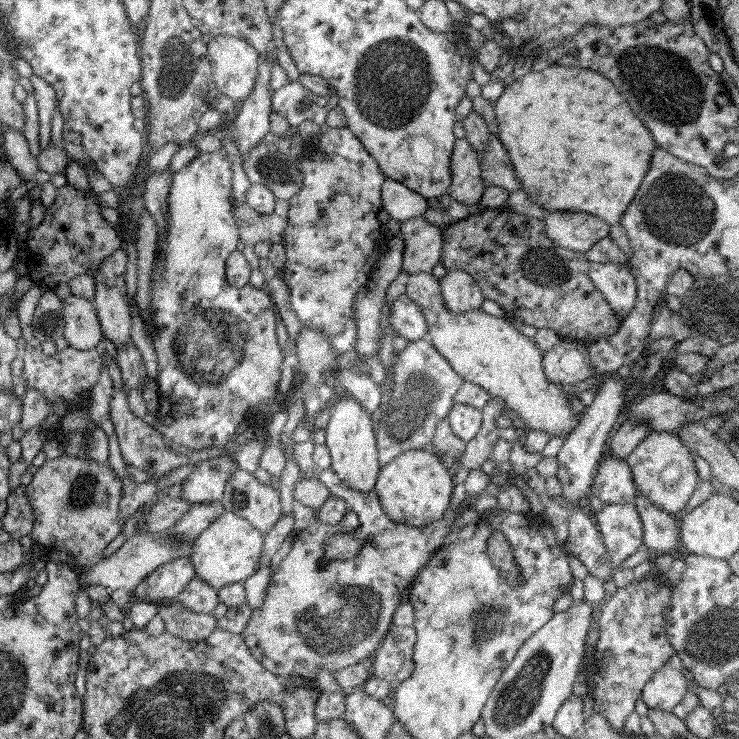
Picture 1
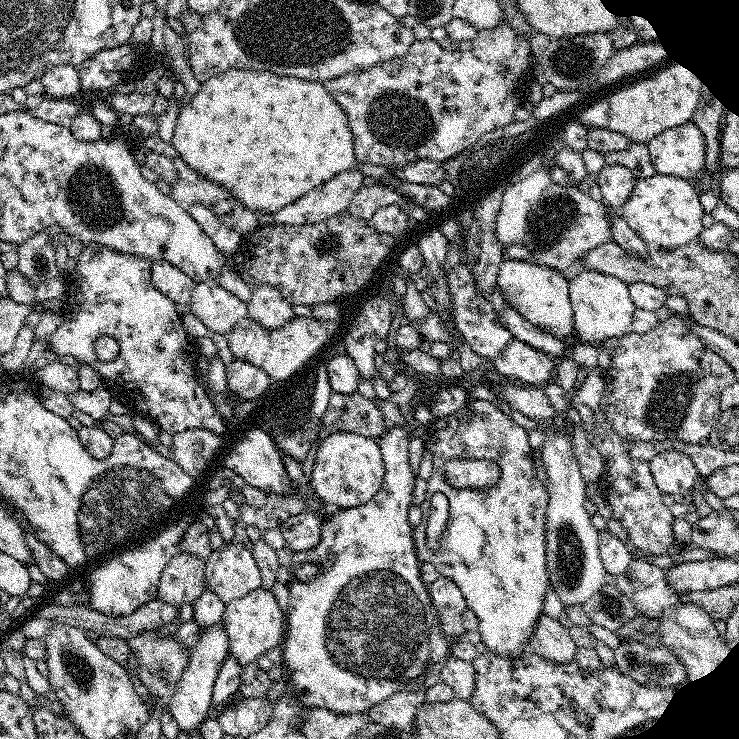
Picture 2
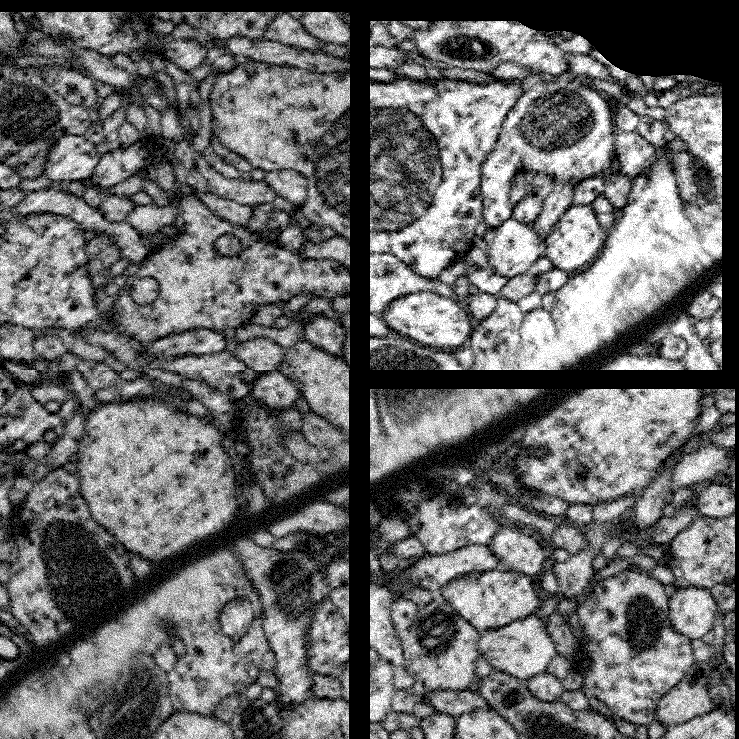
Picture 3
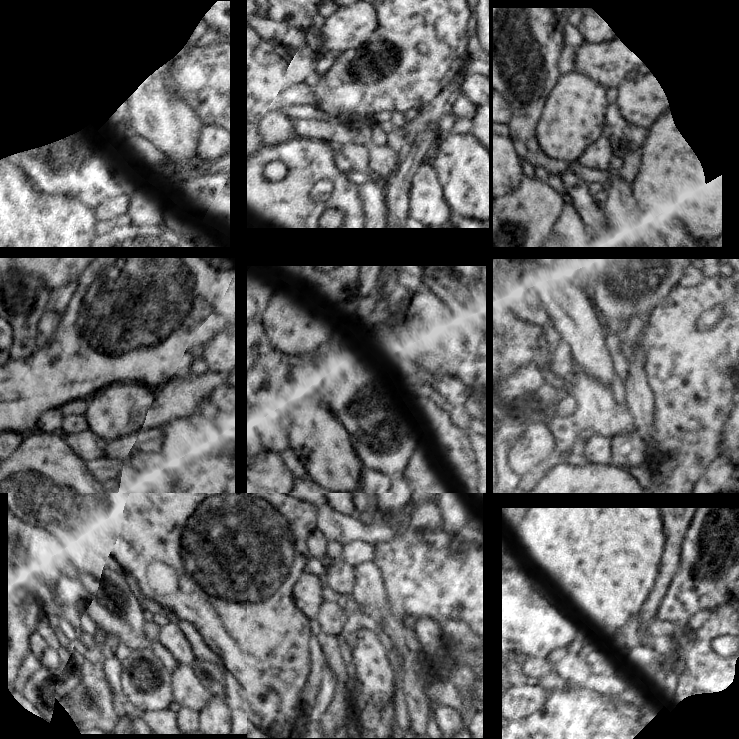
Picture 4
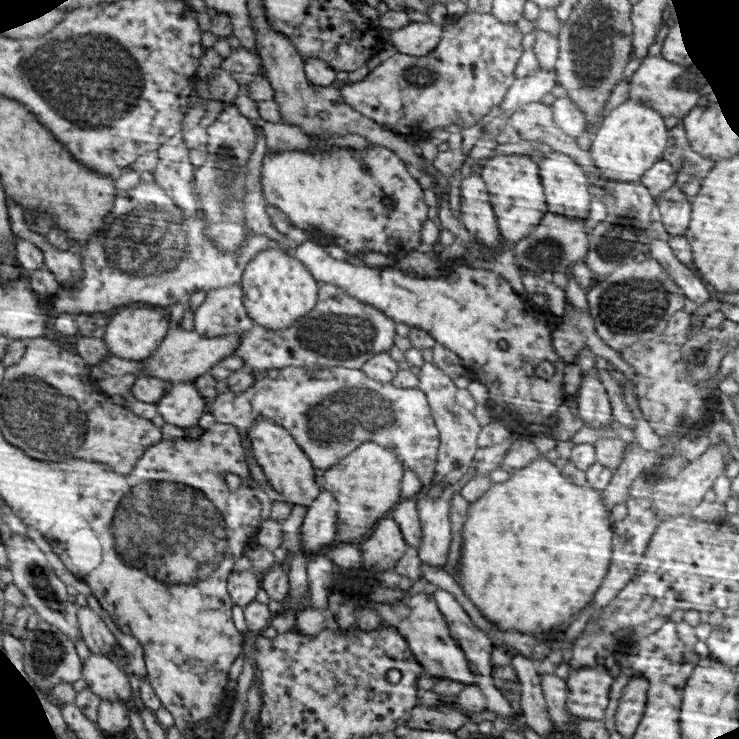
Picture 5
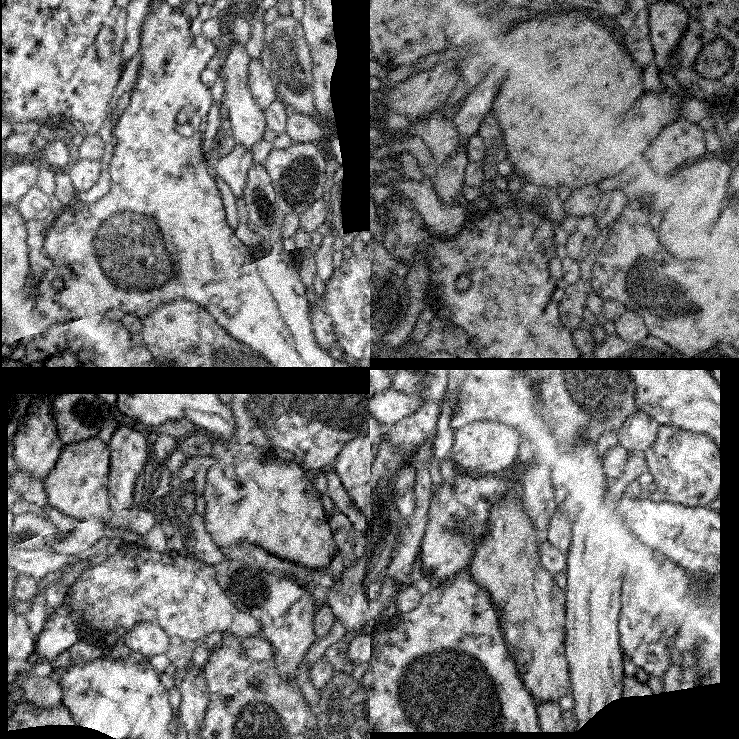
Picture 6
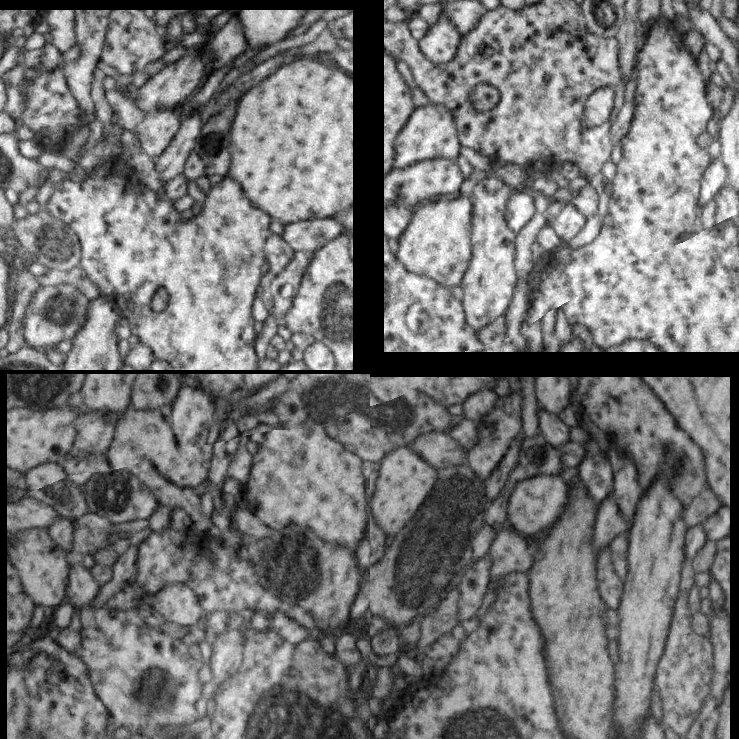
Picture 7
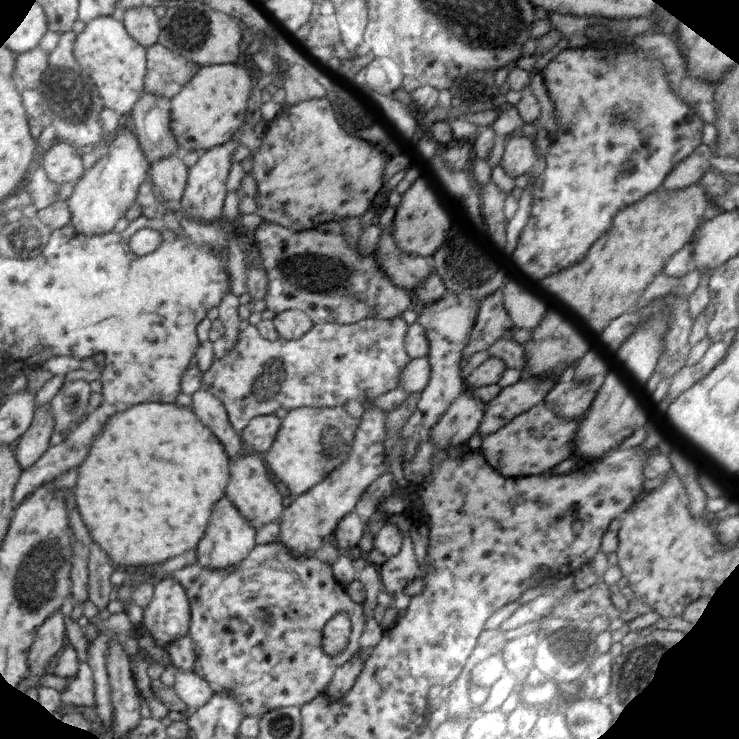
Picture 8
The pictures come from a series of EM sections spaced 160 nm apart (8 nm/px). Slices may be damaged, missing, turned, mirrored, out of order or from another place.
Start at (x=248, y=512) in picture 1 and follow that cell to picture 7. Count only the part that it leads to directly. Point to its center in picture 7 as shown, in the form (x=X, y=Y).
(x=551, y=386)

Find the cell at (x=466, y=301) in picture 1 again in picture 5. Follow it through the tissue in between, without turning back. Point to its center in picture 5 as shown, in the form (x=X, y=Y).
(x=434, y=513)

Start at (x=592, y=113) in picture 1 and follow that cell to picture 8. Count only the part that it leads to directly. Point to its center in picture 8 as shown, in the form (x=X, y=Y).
(x=146, y=488)

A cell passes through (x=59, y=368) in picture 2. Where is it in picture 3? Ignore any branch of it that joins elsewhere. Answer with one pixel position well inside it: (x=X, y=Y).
(x=251, y=193)

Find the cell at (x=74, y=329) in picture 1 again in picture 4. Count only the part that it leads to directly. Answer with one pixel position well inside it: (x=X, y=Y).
(x=189, y=691)

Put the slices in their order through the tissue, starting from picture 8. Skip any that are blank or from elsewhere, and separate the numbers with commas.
8, 7, 6, 5, 4, 3, 2, 1

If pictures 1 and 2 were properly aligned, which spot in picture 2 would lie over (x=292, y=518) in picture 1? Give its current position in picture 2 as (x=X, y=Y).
(x=273, y=567)

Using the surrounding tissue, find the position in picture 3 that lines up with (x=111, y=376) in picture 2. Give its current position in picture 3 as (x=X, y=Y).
(x=248, y=235)

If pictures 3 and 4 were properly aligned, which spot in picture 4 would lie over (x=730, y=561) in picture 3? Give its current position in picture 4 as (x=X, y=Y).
(x=265, y=59)

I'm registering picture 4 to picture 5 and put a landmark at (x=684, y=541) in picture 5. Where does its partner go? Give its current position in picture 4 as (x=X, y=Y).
(x=727, y=514)

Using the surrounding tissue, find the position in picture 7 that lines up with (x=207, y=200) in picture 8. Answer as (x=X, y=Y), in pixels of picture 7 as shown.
(x=202, y=393)

